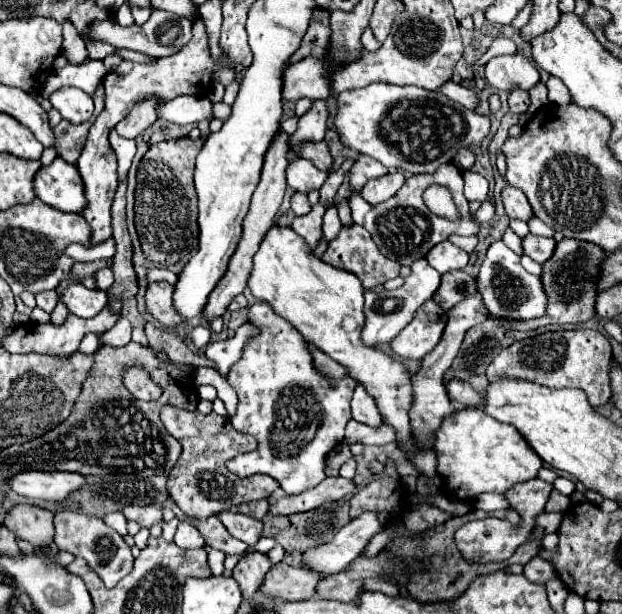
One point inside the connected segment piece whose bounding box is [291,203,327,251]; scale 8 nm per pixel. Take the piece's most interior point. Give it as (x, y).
(309, 226)

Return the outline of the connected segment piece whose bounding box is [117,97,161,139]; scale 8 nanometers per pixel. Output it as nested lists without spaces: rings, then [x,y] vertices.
[[[157,97],[141,99],[141,103],[135,103],[131,113],[117,125],[117,133],[125,139],[135,139],[159,119],[159,113],[157,113],[159,105],[161,105],[161,99]]]

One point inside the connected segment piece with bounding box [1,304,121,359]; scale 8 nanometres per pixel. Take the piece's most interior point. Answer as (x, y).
(48, 339)

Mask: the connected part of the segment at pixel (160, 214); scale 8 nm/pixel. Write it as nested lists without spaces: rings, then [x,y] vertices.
[[[169,139],[149,147],[141,159],[137,171],[137,189],[135,189],[135,227],[143,253],[149,261],[159,265],[173,265],[181,259],[191,257],[197,251],[197,193],[193,187],[193,169],[195,169],[195,149],[197,153],[203,147],[203,139]]]

